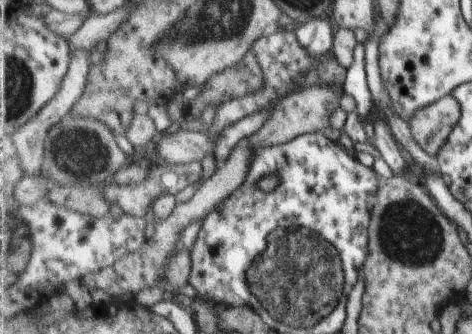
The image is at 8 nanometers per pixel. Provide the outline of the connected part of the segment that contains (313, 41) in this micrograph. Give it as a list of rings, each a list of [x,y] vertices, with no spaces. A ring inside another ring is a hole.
[[[317,17],[298,26],[296,31],[310,54],[318,57],[334,50],[336,34],[333,32],[333,28],[332,20],[326,17]]]

